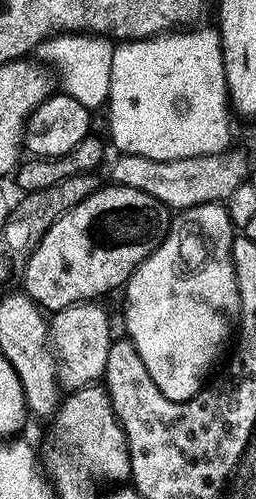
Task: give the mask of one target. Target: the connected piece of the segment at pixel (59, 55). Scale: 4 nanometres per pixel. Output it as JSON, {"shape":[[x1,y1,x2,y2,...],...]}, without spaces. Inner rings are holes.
{"shape":[[56,34,37,45,35,56,42,65,50,69,53,67,57,71,57,76,65,87,62,88,64,95,75,98,75,102,83,102,85,108,96,110,100,104,102,107,109,98,113,50,114,45,104,36]]}

